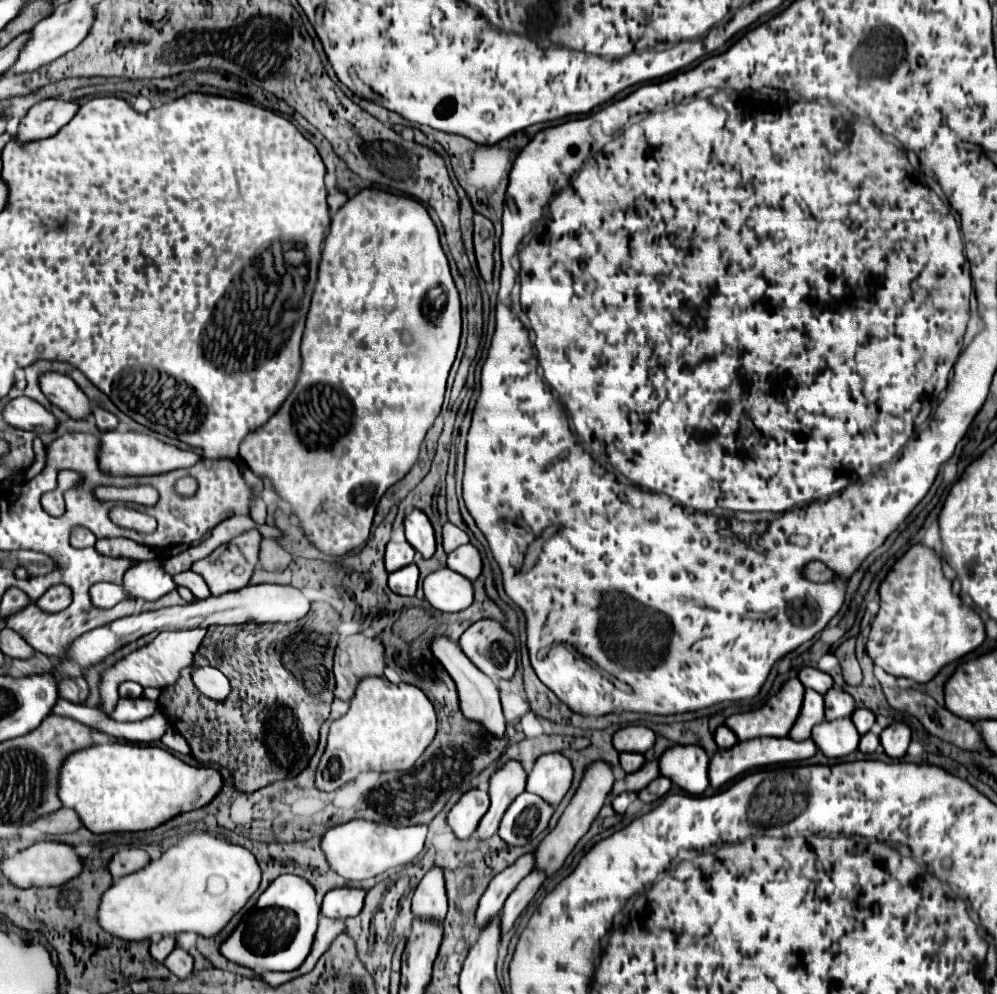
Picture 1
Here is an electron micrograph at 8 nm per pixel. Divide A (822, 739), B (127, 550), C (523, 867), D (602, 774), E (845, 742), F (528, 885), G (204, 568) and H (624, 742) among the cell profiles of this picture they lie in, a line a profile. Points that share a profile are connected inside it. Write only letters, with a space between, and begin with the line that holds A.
A E
B
C
D
F
G
H

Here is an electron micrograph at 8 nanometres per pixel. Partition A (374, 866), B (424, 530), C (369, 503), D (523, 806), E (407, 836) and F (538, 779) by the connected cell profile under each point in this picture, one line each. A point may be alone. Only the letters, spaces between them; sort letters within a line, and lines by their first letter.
A E
B
C
D
F

